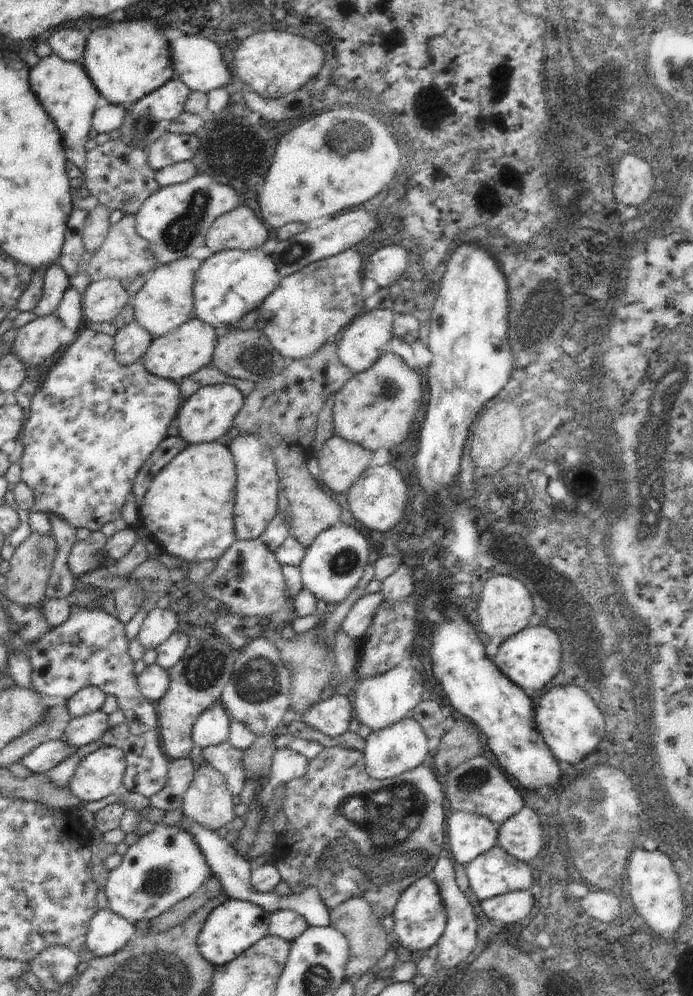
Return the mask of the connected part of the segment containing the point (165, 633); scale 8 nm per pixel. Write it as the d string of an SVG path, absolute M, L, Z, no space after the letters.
M154 608L142 624L136 638L138 643L149 651L158 648L179 628L178 615L172 609Z

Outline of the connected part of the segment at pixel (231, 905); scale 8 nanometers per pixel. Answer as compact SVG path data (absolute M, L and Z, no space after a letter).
M228 899L207 918L197 939L200 955L215 968L235 960L267 934L271 913L252 902Z

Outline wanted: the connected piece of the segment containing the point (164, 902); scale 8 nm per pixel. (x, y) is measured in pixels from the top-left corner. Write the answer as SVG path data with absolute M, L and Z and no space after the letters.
M161 821L152 832L129 846L120 866L110 873L105 886L109 910L124 916L134 926L141 921L155 920L176 902L199 890L212 874L192 834L182 830L179 824L167 826Z

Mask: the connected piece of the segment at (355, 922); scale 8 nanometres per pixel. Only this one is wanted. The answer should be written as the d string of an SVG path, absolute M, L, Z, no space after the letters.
M353 897L346 900L340 906L329 910L330 923L333 928L340 930L340 933L348 940L349 954L346 964L345 977L358 979L368 972L376 963L379 962L391 948L389 935L380 924L380 919L372 906L366 902L365 898Z

